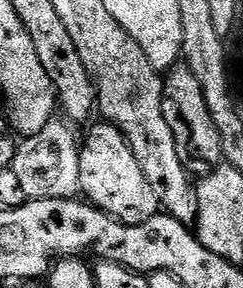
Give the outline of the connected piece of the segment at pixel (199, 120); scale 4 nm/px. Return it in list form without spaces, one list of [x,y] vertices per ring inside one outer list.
[[[184,66],[174,67],[164,77],[164,82],[163,118],[167,118],[167,126],[171,126],[171,134],[179,150],[179,162],[187,169],[190,177],[200,178],[211,174],[221,167],[223,157],[219,130],[215,130],[207,98],[203,98],[203,86],[199,86],[195,74],[191,74],[191,70]]]

